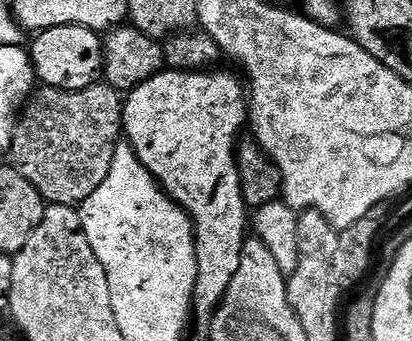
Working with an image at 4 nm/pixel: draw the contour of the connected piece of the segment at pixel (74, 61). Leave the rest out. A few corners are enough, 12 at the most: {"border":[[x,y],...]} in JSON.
{"border":[[42,29],[31,46],[36,80],[83,91],[102,80],[98,30]]}

